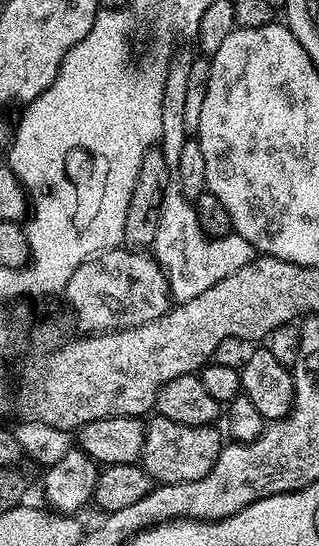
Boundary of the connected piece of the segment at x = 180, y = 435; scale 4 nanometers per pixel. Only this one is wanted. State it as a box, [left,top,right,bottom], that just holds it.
[141,415,225,485]

